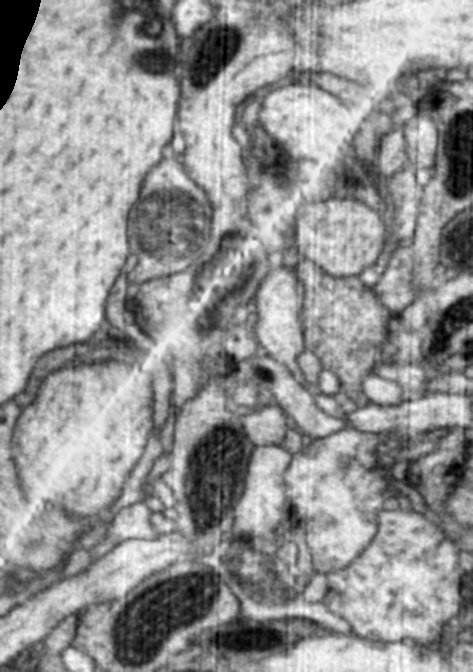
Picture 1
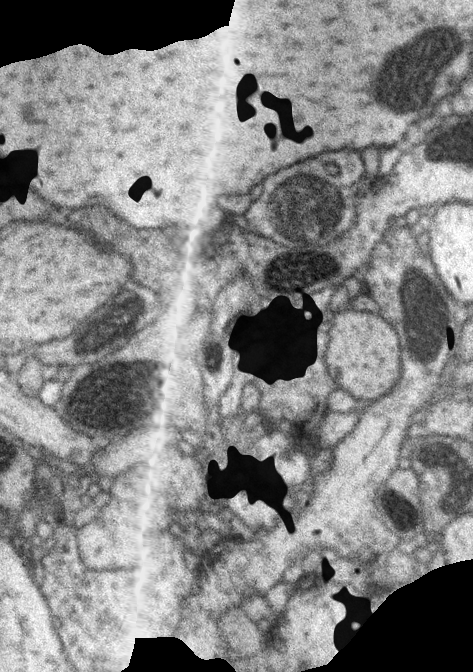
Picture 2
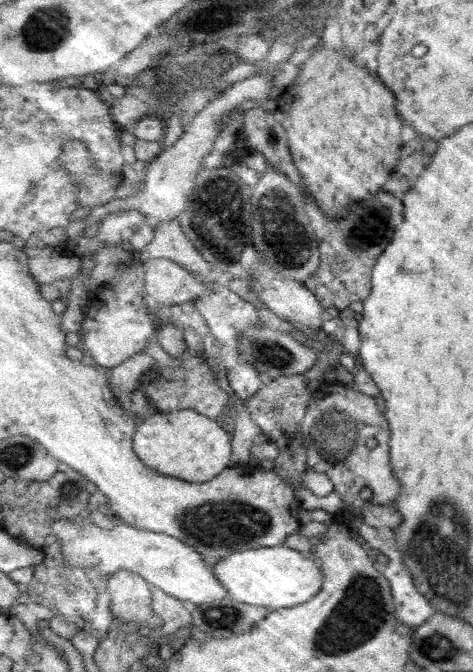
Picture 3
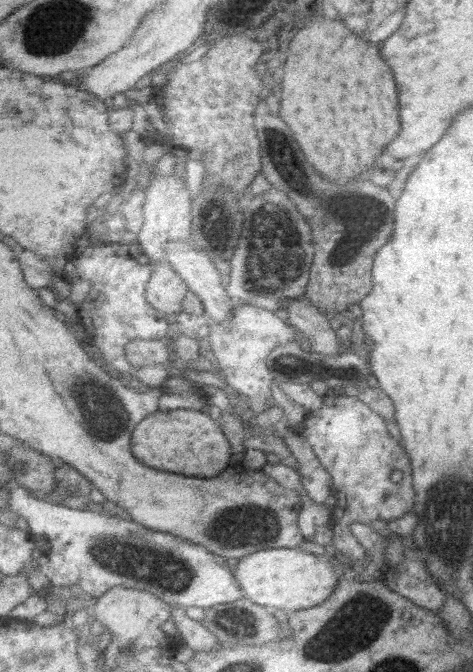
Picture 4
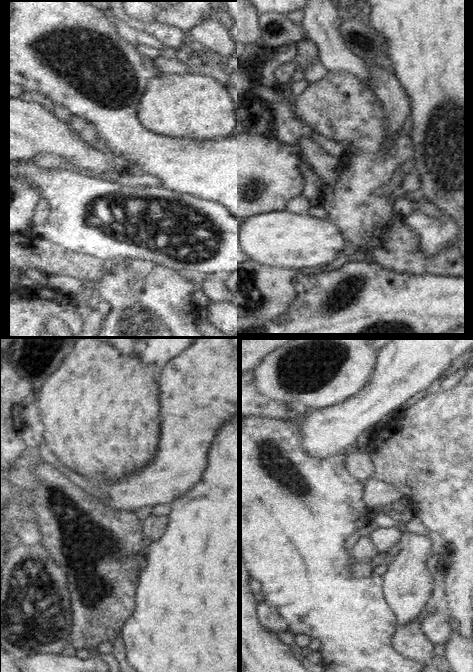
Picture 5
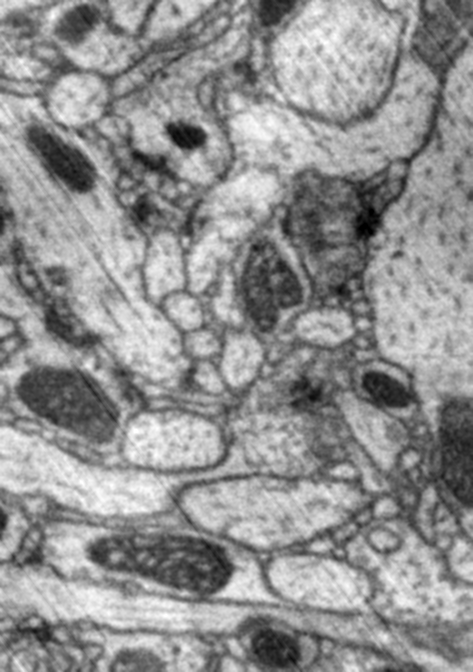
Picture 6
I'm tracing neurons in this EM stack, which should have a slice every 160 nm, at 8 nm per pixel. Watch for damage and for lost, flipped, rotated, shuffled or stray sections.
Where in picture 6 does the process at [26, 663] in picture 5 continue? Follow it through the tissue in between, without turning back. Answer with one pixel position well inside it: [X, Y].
[327, 327]

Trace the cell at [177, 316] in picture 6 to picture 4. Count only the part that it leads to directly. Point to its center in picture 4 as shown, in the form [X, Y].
[168, 291]

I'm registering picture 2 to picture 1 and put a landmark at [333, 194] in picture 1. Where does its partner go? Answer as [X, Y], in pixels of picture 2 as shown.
[400, 328]

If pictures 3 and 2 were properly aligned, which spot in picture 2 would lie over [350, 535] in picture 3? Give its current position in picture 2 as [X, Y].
[400, 166]

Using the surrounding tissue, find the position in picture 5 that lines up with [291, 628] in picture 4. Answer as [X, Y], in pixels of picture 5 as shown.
[281, 288]

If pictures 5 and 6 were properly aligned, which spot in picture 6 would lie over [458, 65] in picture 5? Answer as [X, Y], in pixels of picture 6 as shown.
[468, 405]

